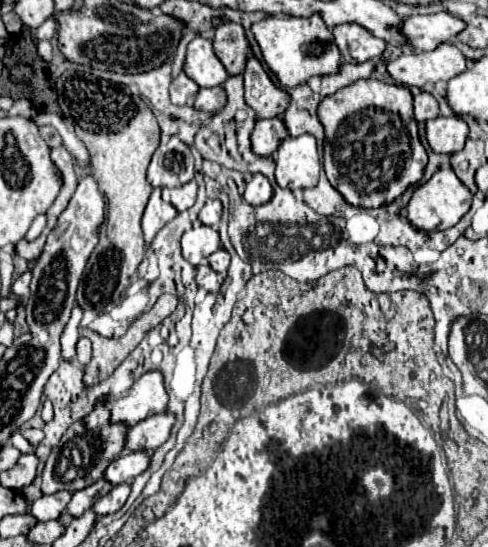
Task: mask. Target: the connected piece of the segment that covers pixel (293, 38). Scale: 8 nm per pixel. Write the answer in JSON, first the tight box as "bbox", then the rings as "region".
{"bbox":[252,16,342,88],"region":[[[268,16],[252,26],[252,32],[262,48],[264,60],[270,66],[270,70],[278,76],[280,84],[286,88],[296,88],[298,84],[306,84],[312,76],[326,76],[326,74],[338,74],[342,64],[342,54],[338,52],[338,46],[334,44],[334,36],[324,24],[320,16],[310,18],[294,18],[294,16]]]}

